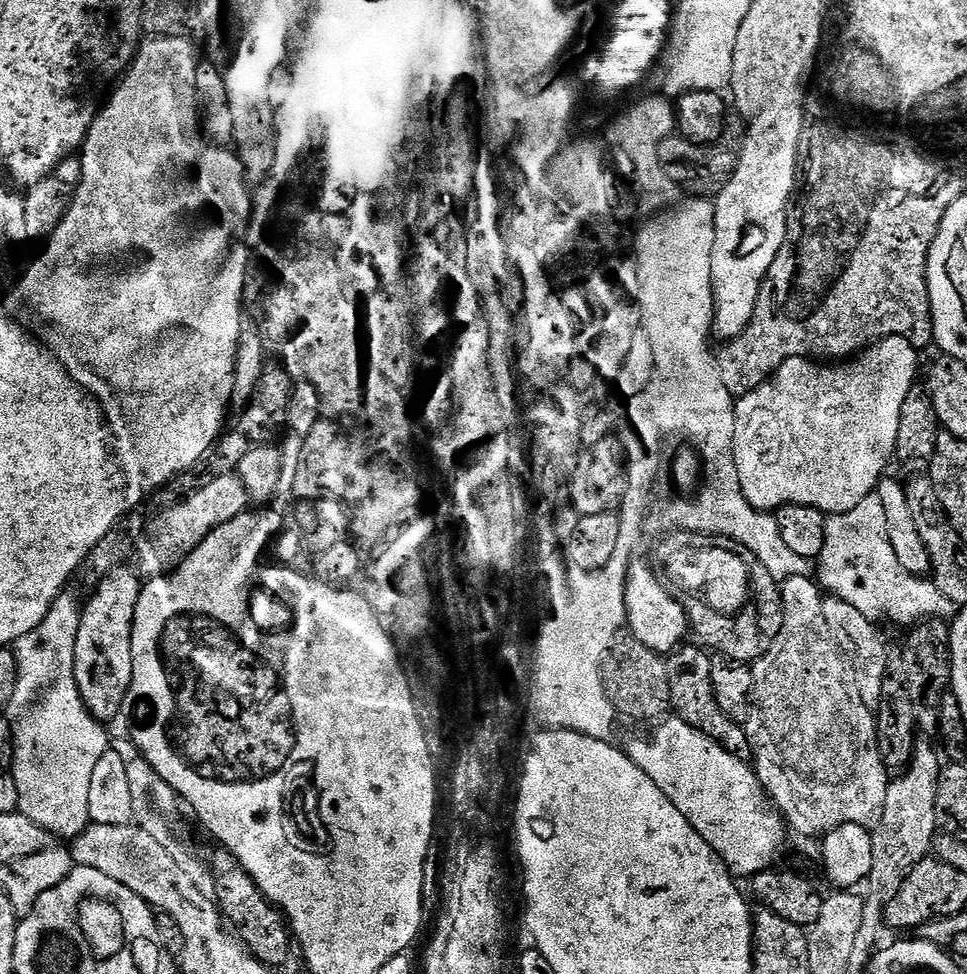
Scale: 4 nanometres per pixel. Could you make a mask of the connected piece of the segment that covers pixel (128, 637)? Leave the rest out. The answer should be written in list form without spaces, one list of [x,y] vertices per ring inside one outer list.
[[[131,567],[114,569],[94,588],[80,614],[74,650],[74,678],[92,719],[109,722],[120,712],[132,686],[132,623],[142,580]]]

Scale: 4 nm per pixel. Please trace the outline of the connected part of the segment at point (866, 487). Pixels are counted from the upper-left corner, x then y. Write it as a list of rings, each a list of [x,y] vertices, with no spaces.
[[[891,336],[864,349],[855,358],[847,362],[836,362],[831,366],[813,362],[808,358],[790,358],[782,362],[782,366],[778,366],[775,372],[767,380],[763,380],[754,391],[739,397],[736,400],[736,421],[734,422],[734,458],[740,479],[740,489],[744,492],[748,503],[757,510],[765,510],[764,508],[777,510],[786,504],[801,504],[807,508],[817,508],[819,512],[825,514],[839,514],[849,512],[854,506],[869,499],[873,495],[876,484],[885,475],[884,467],[887,466],[888,459],[890,461],[893,459],[896,450],[902,402],[906,402],[910,390],[917,383],[916,356],[918,356],[917,349],[913,348],[910,341],[906,338]]]

